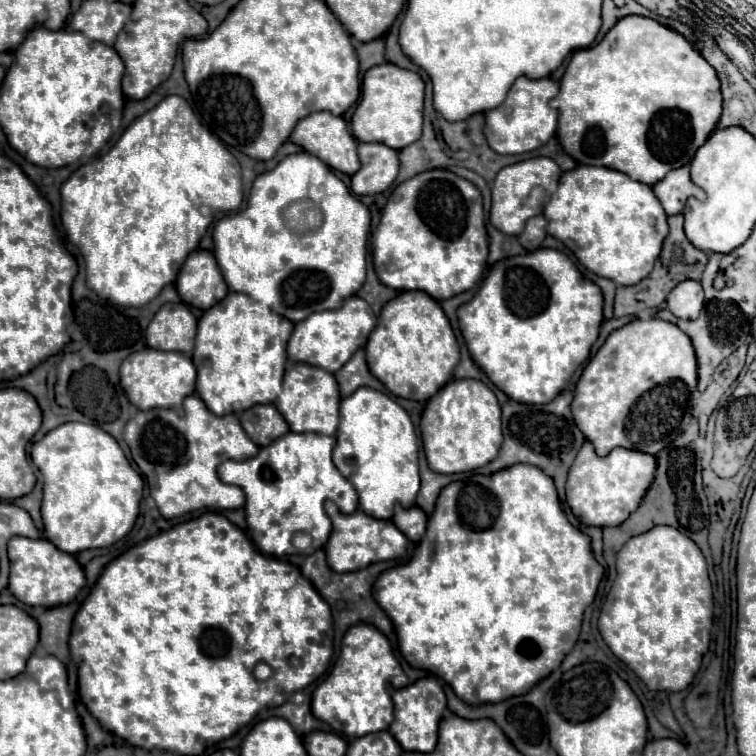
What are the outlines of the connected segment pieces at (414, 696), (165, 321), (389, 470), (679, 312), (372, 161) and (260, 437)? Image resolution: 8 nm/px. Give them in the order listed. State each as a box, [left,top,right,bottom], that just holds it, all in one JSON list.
[[390,677,446,753],[146,303,196,355],[334,387,420,519],[668,279,704,319],[352,143,398,195],[240,403,290,445]]

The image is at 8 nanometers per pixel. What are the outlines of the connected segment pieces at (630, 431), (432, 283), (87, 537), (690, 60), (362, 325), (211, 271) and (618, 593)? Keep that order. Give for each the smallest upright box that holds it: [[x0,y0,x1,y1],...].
[[572,319,696,455],[372,169,488,301],[30,422,144,555],[554,15,722,185],[288,297,376,373],[176,249,228,309],[598,525,712,689]]

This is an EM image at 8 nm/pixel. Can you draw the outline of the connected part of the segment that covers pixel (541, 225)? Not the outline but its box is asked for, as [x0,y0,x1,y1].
[520,215,546,251]

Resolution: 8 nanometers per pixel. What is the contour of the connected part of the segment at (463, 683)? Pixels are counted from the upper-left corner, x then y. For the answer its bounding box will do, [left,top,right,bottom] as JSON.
[374,463,604,705]

